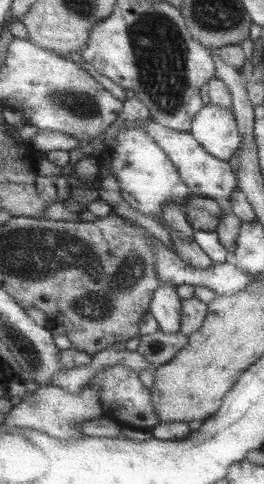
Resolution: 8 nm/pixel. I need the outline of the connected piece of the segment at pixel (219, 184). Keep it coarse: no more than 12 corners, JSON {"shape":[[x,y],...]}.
{"shape":[[133,125],[166,152],[190,193],[221,204],[237,177],[189,132]]}

